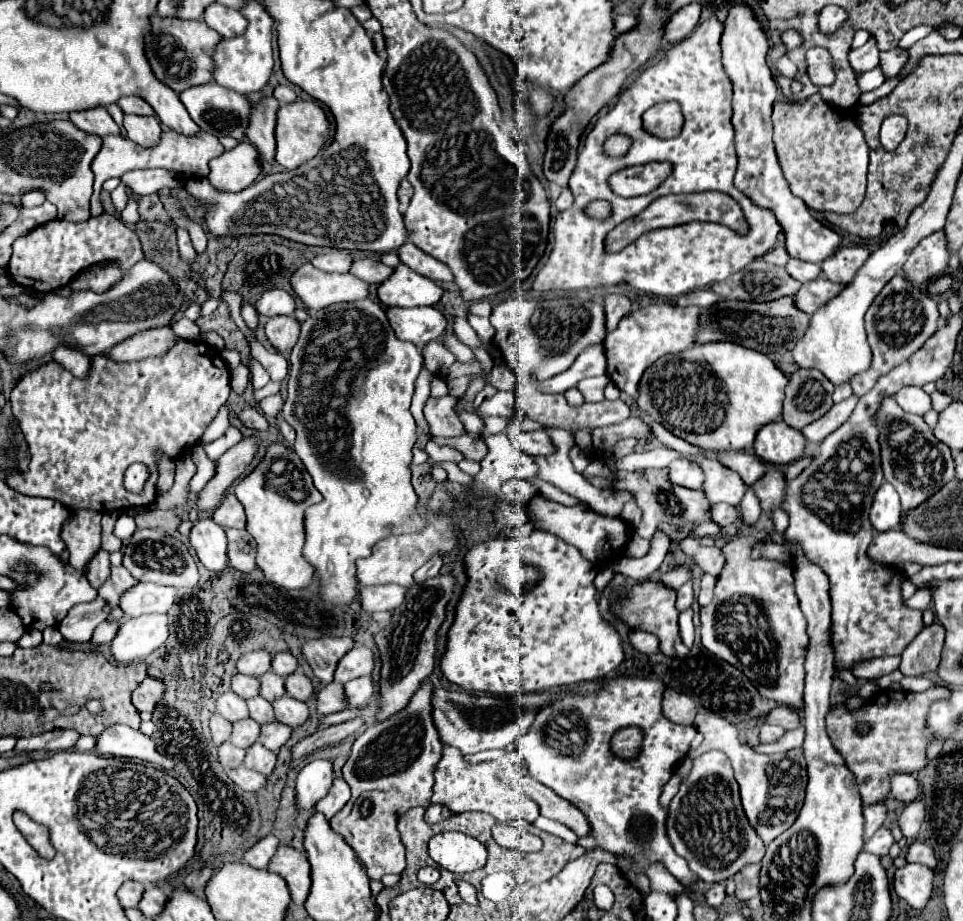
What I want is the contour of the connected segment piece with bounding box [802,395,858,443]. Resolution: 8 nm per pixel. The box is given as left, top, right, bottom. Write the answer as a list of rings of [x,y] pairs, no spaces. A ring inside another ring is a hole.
[[[850,395],[850,397],[844,399],[842,403],[832,405],[832,409],[830,409],[824,417],[820,417],[818,421],[814,421],[814,423],[810,423],[810,425],[806,425],[806,427],[802,429],[804,435],[806,435],[810,441],[814,439],[814,443],[820,443],[826,435],[830,435],[832,431],[836,431],[836,429],[850,417],[850,413],[854,411],[856,403],[858,403],[858,397],[856,397],[856,395]]]

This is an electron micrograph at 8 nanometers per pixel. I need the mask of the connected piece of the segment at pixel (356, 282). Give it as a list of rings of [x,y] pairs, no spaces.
[[[312,263],[302,265],[290,281],[296,295],[308,309],[324,309],[334,303],[360,301],[370,295],[370,285],[356,275],[326,273],[316,269]]]

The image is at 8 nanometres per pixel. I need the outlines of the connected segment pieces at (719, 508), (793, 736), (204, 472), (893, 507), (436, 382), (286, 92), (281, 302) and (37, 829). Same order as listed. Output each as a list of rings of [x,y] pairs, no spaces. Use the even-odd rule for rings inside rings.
[[[716,503],[716,505],[710,505],[710,519],[714,523],[718,523],[720,527],[724,525],[732,525],[738,517],[738,511],[732,507],[732,505],[726,505],[726,503]]]
[[[800,725],[798,729],[786,731],[778,741],[762,743],[762,745],[752,747],[752,749],[758,751],[758,753],[782,753],[782,751],[788,751],[788,749],[794,749],[794,747],[802,747],[802,741],[804,741],[804,727]]]
[[[200,445],[192,447],[192,449],[190,449],[190,455],[192,455],[192,461],[194,461],[196,467],[198,467],[196,475],[192,477],[190,489],[192,489],[192,493],[198,493],[198,491],[216,475],[216,461],[208,459],[208,457],[204,455],[204,449],[202,449]]]
[[[882,483],[872,503],[870,523],[876,531],[890,531],[898,527],[898,517],[900,517],[900,497],[890,483]]]
[[[432,375],[432,381],[430,381],[430,395],[432,397],[442,397],[448,393],[448,387],[446,383],[438,377],[438,375]]]
[[[278,85],[272,93],[272,97],[278,101],[278,105],[286,105],[286,103],[292,103],[296,99],[294,91],[290,87],[284,87],[284,85]]]
[[[272,289],[266,291],[260,301],[256,303],[256,311],[260,315],[272,317],[272,315],[292,315],[296,309],[294,297],[284,289]]]
[[[14,811],[14,823],[18,825],[18,829],[22,831],[22,835],[26,837],[26,841],[44,857],[44,859],[52,859],[56,855],[52,843],[50,843],[50,833],[48,827],[32,821],[24,811]]]

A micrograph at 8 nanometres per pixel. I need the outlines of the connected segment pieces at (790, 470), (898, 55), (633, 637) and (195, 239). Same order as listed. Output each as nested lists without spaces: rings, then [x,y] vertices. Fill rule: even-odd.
[[[802,457],[788,465],[785,472],[786,481],[790,482],[795,479],[810,464],[810,461],[812,461],[812,457]]]
[[[902,47],[880,53],[880,69],[886,79],[894,79],[896,73],[900,73],[902,65],[906,65],[906,63],[908,63],[908,51],[904,51]]]
[[[630,631],[628,633],[628,641],[632,645],[632,649],[640,651],[640,653],[658,653],[658,645],[654,645],[654,635],[644,633],[644,631]]]
[[[190,219],[190,223],[186,225],[186,229],[190,231],[190,237],[192,237],[192,245],[196,249],[196,253],[202,253],[206,249],[206,231],[202,225],[198,225],[196,221]]]

